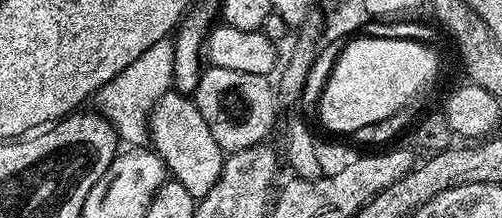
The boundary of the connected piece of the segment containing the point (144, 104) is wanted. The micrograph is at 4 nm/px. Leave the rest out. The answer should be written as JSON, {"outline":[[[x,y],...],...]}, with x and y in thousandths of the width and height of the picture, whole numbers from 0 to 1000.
{"outline":[[[341,179],[307,193],[307,211],[299,211],[299,229],[291,229],[291,248],[283,248],[273,275],[259,284],[259,303],[251,303],[251,321],[243,321],[225,367],[211,376],[211,394],[203,394],[191,427],[187,472],[193,482],[189,477],[189,491],[199,528],[209,532],[231,587],[231,619],[241,647],[271,642],[263,651],[279,651],[285,647],[279,638],[289,638],[291,573],[307,505],[307,468],[315,468],[315,450],[323,450],[323,431],[331,431],[345,399],[347,211],[343,197]]]}

